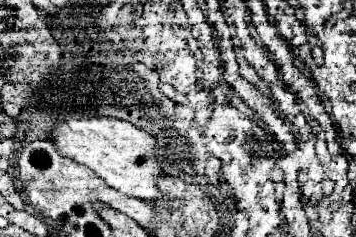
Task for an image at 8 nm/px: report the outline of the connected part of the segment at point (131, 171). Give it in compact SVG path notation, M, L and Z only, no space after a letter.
M68 116L54 124L54 142L58 150L92 168L100 178L104 178L112 188L126 196L142 198L142 200L158 200L162 192L158 190L158 180L164 178L162 162L156 158L158 140L142 128L132 126L130 122L122 122L116 118L84 118L84 116Z

